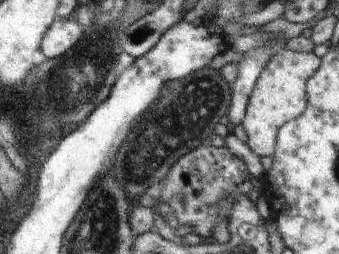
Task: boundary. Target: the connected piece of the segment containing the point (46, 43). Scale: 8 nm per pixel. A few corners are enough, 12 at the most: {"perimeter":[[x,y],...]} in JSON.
{"perimeter":[[57,16],[40,42],[47,59],[76,46],[85,27]]}

